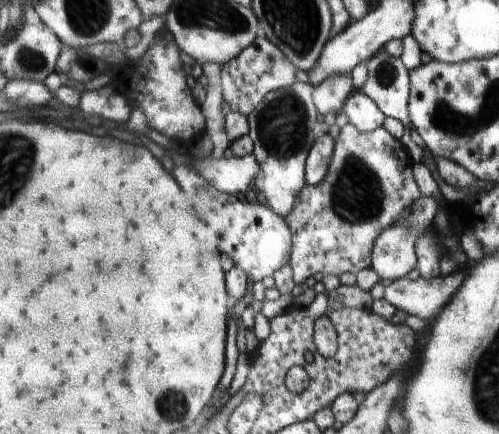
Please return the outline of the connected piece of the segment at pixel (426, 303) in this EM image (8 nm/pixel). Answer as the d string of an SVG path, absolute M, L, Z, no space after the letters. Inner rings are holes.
M452 273L440 275L436 279L400 279L386 287L384 299L390 301L394 309L406 311L408 315L416 315L422 319L436 319L444 311L444 307L452 301L454 293L464 285L468 273Z

